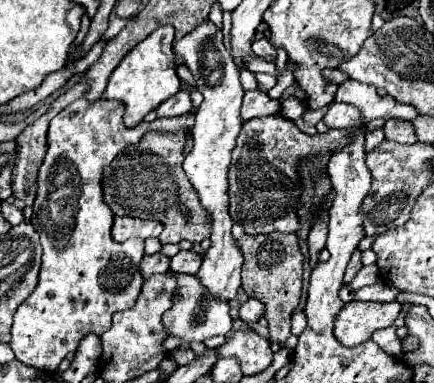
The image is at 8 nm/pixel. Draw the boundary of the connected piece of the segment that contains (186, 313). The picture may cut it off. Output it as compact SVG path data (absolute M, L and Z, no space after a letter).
M168 271L166 275L174 277L178 287L172 293L172 307L166 311L162 325L164 325L164 331L168 337L182 339L178 349L190 349L192 343L196 343L196 341L202 343L214 335L230 333L232 317L230 317L228 303L222 303L222 299L210 299L210 295L206 295L206 291L202 291L202 283L198 283L196 275L182 275L182 273L174 273L174 271Z

